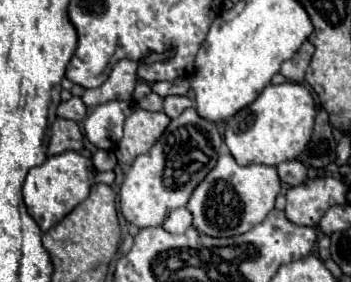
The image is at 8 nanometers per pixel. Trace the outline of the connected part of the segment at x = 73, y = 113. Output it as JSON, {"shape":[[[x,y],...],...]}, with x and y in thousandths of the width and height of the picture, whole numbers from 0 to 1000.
{"shape":[[[202,344],[197,358],[168,365],[162,408],[179,422],[202,422],[202,429],[236,429],[248,408],[248,379],[231,358],[231,344]]]}

